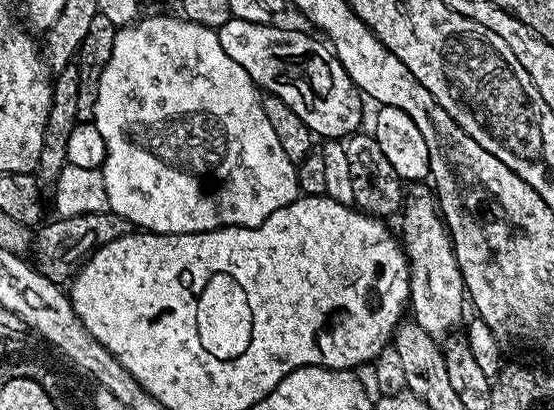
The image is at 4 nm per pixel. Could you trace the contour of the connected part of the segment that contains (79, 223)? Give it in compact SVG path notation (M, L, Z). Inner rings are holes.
M113 211L98 212L97 214L77 214L66 218L52 219L52 224L44 223L38 229L33 240L34 263L41 274L55 284L66 285L79 271L84 260L96 248L105 246L117 238L121 238L129 228L127 221ZM44 227L44 228L43 228ZM43 228L43 229L42 229Z

